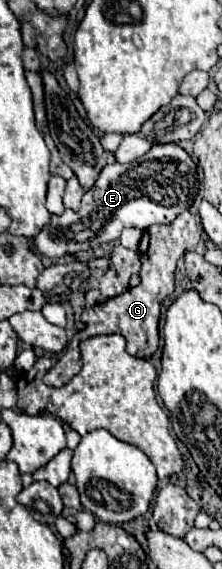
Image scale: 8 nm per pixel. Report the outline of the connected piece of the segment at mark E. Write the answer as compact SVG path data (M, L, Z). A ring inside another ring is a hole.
M176 143L152 145L152 149L134 163L106 165L96 185L84 193L78 211L66 209L62 215L52 215L50 223L38 237L32 237L32 245L38 253L58 259L62 255L74 255L78 251L96 249L102 243L112 243L126 227L148 229L150 225L168 225L186 211L198 193L198 171L192 157ZM58 217L80 219L58 219Z

